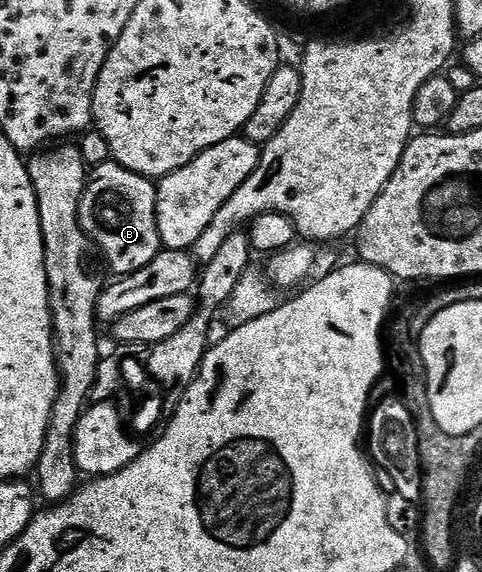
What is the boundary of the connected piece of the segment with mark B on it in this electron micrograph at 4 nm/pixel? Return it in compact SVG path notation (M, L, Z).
M115 161L92 167L79 204L79 220L85 235L103 258L105 253L114 275L134 274L139 268L147 268L163 249L157 223L156 185Z

